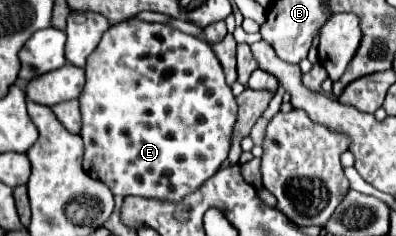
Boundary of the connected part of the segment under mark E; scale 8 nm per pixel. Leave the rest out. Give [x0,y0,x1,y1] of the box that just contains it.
[79,20,237,200]

